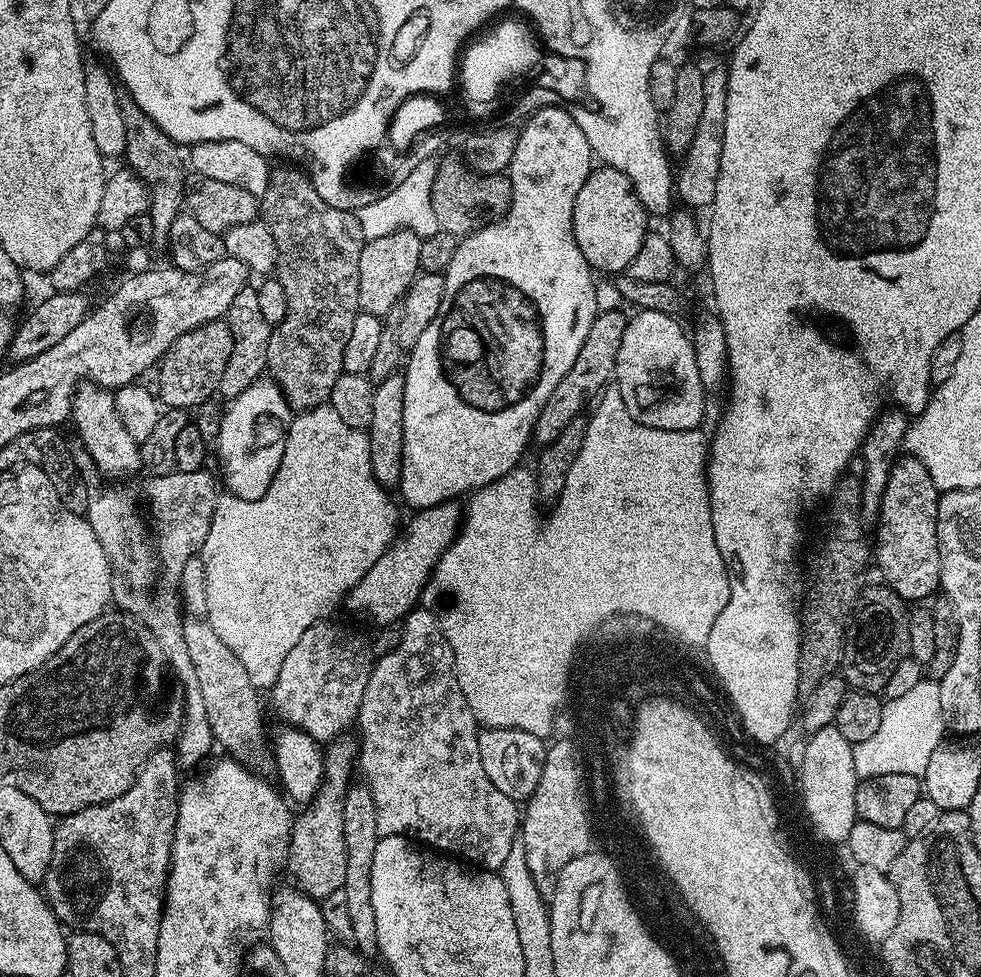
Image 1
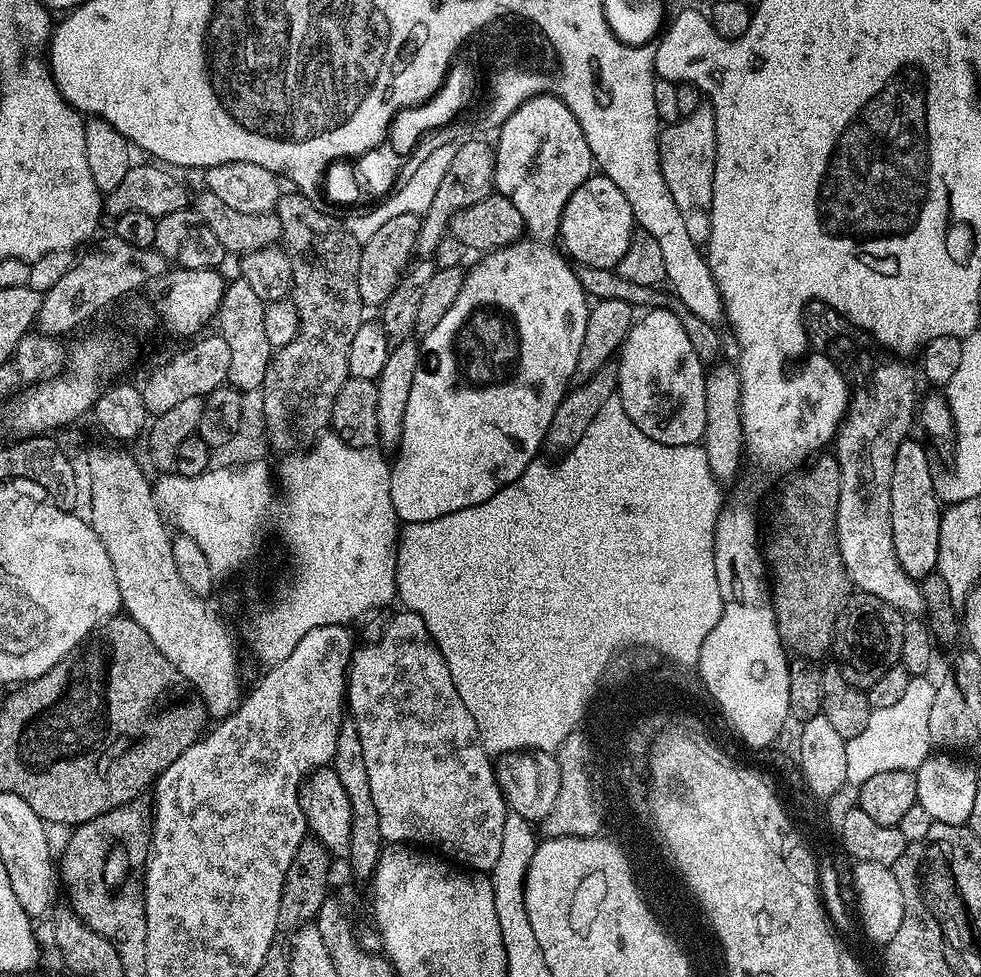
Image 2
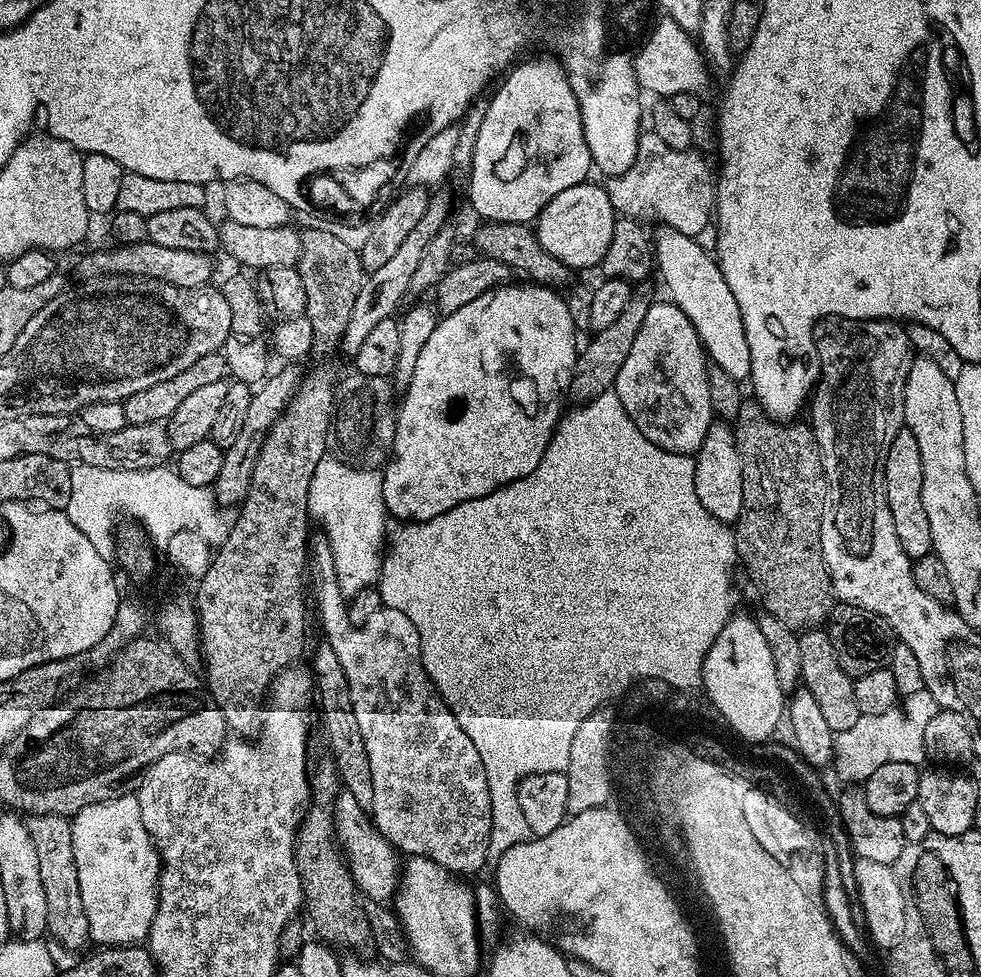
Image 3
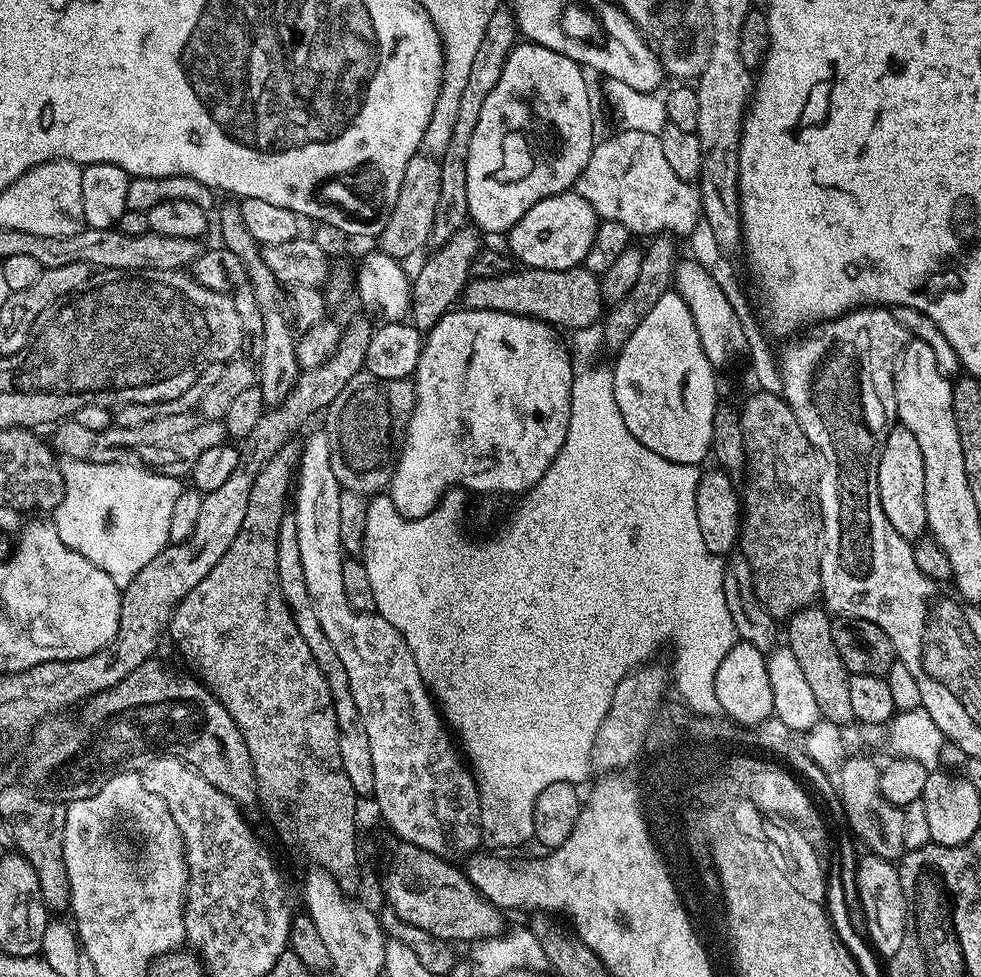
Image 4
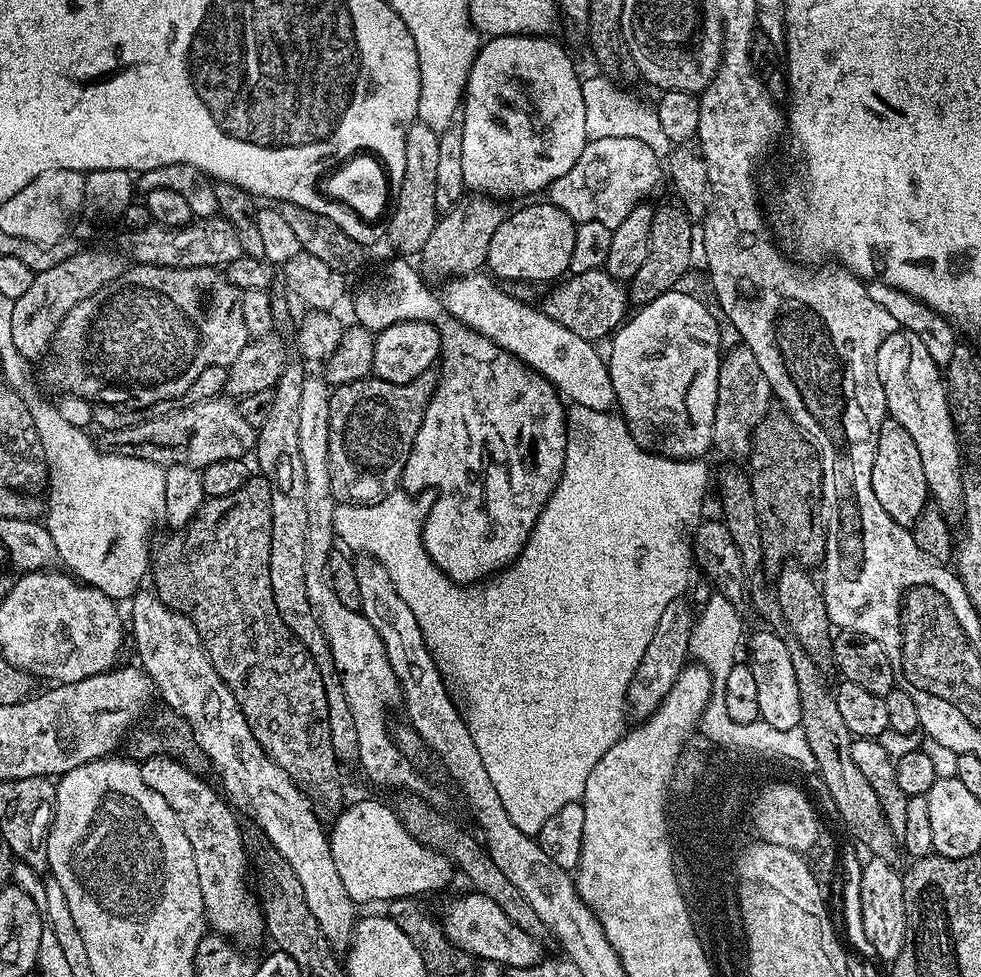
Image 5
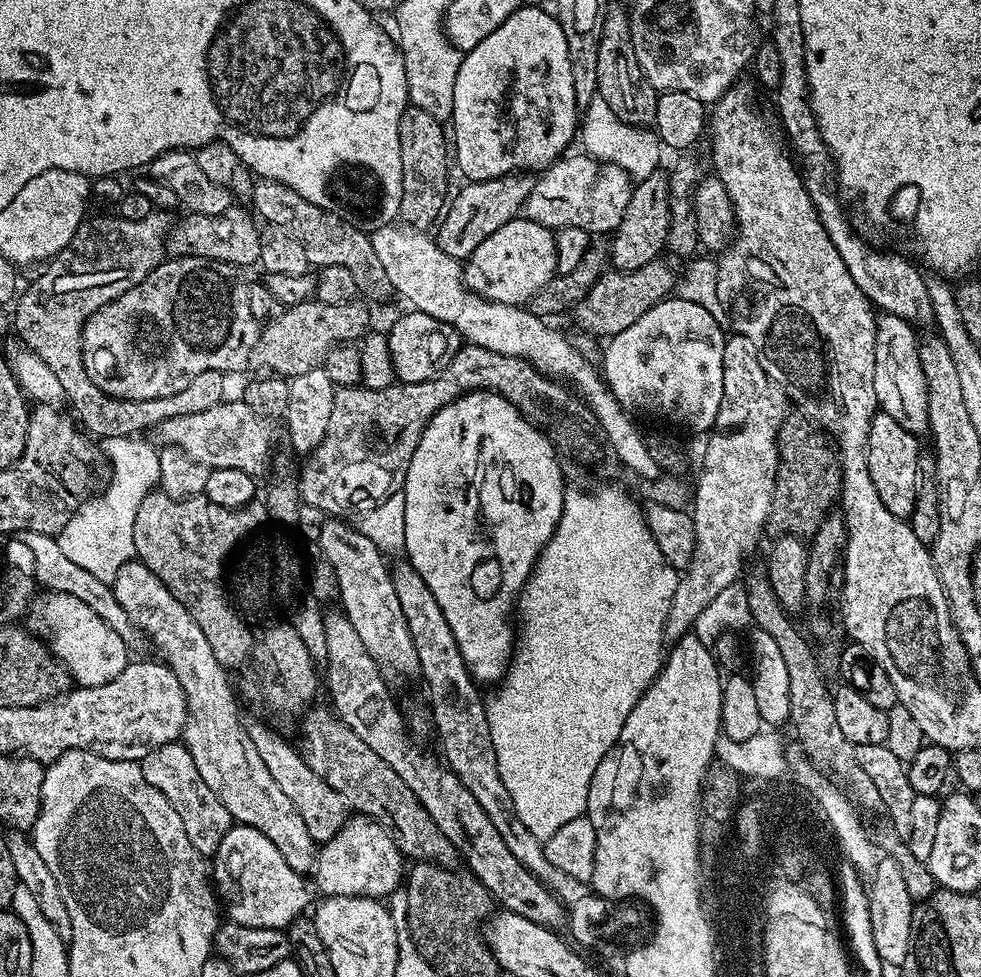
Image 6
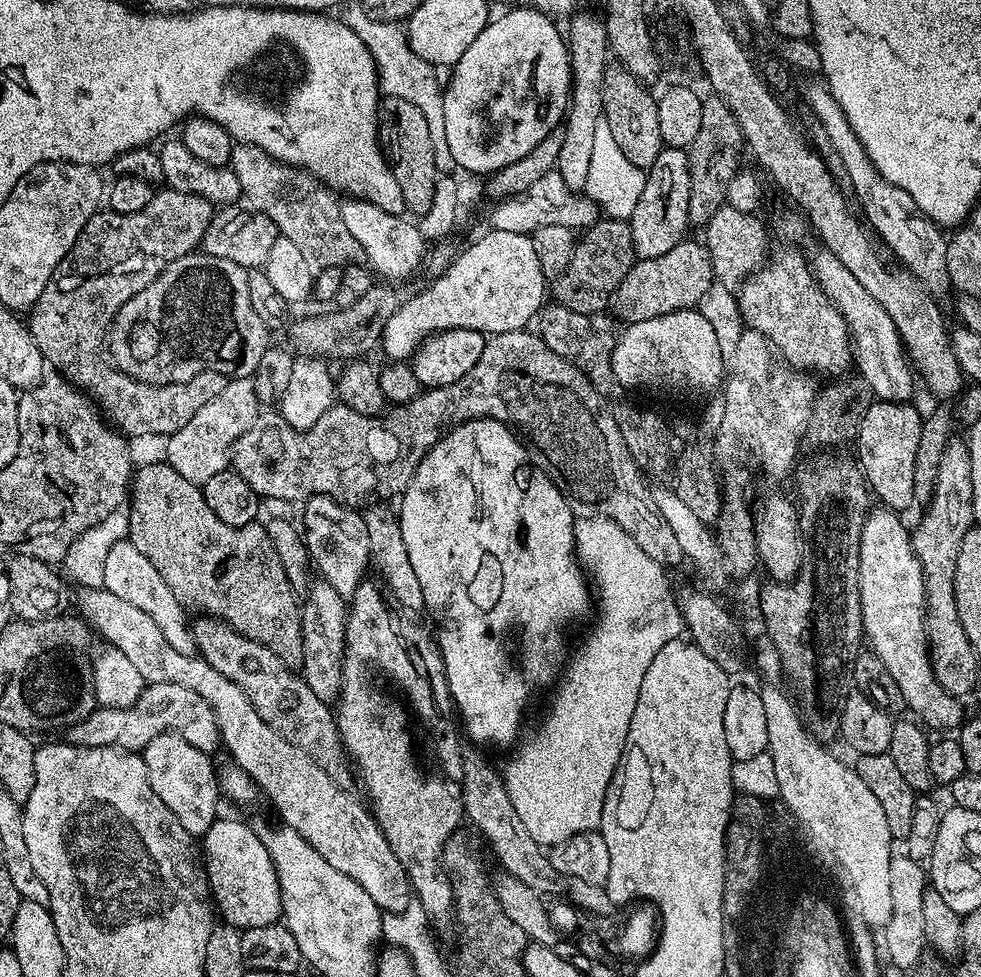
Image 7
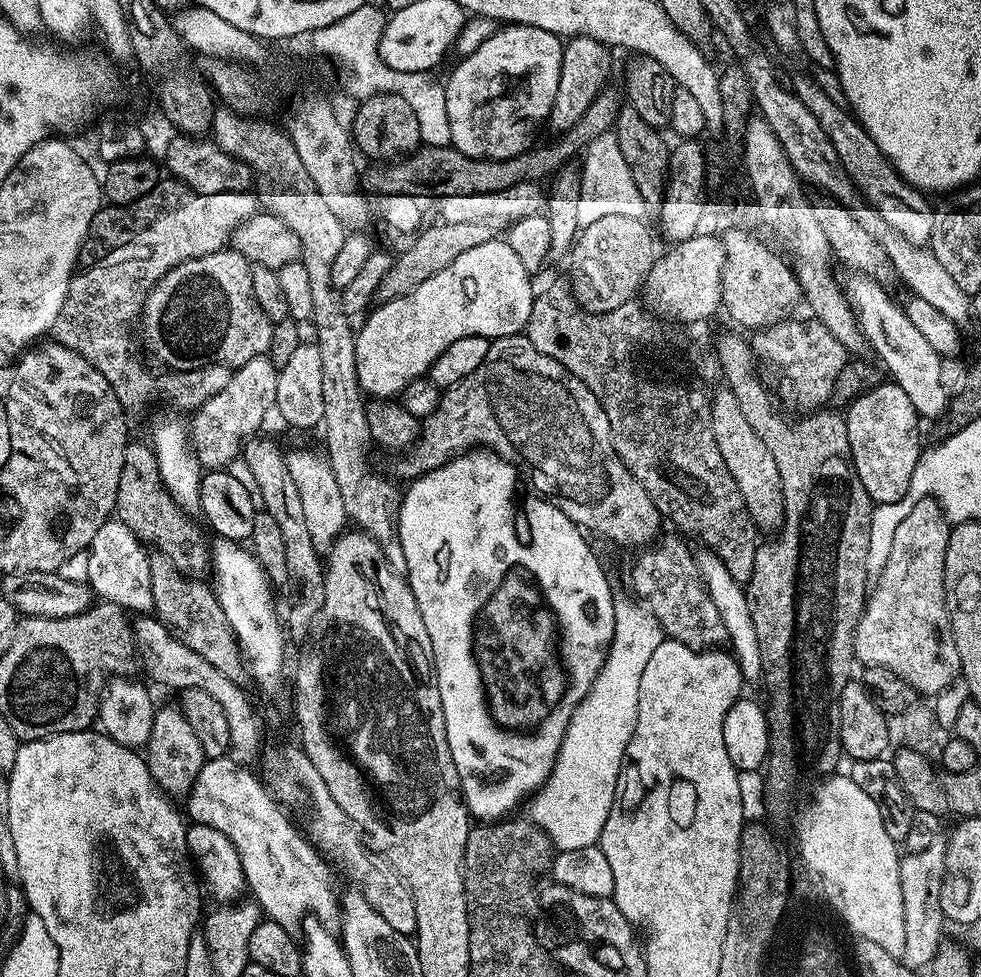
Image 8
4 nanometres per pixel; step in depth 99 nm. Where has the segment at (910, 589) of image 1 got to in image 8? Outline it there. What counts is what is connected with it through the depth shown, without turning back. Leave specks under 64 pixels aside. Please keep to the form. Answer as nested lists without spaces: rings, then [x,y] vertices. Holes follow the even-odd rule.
[[[891,382],[868,389],[847,405],[846,430],[850,434],[854,466],[862,486],[866,486],[866,494],[876,504],[898,502],[907,494],[922,451],[920,424],[922,417],[914,410],[914,402]]]

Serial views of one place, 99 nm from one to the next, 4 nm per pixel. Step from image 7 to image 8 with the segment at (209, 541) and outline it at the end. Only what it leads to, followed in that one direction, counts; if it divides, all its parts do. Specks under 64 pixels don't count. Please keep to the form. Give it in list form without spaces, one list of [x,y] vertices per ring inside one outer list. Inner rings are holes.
[[[129,442],[126,446],[125,465],[122,468],[122,476],[118,485],[115,519],[121,520],[145,545],[151,546],[153,544],[151,547],[168,558],[180,572],[200,574],[200,571],[203,568],[205,571],[210,564],[209,545],[207,543],[204,545],[204,540],[200,537],[201,525],[199,523],[196,525],[192,521],[195,519],[185,512],[164,488],[164,482],[161,480],[160,471],[158,470],[155,451],[147,443],[144,444]]]

